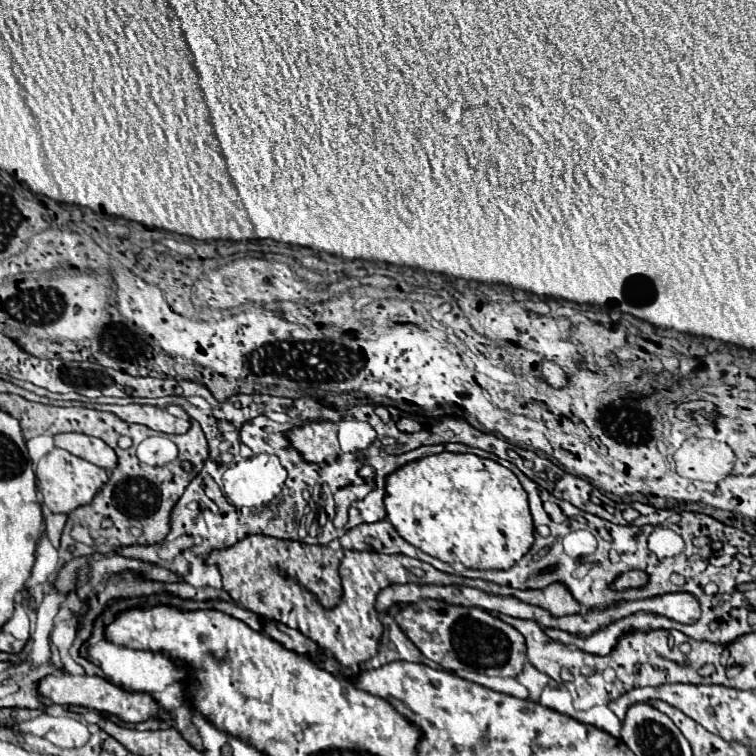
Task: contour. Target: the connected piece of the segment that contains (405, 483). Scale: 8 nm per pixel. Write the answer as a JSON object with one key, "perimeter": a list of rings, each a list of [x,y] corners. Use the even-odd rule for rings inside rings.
{"perimeter":[[[437,453],[411,461],[393,471],[385,481],[387,519],[397,533],[423,553],[445,563],[463,563],[477,569],[509,569],[533,545],[533,519],[527,505],[527,493],[513,471],[501,463],[471,453]]]}

